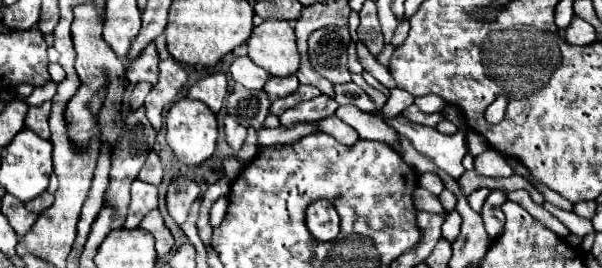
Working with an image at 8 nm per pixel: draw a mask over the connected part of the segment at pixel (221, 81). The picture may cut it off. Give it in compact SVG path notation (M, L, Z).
M223 72L201 78L189 88L189 98L205 102L213 112L219 112L223 100L227 98L227 78Z

